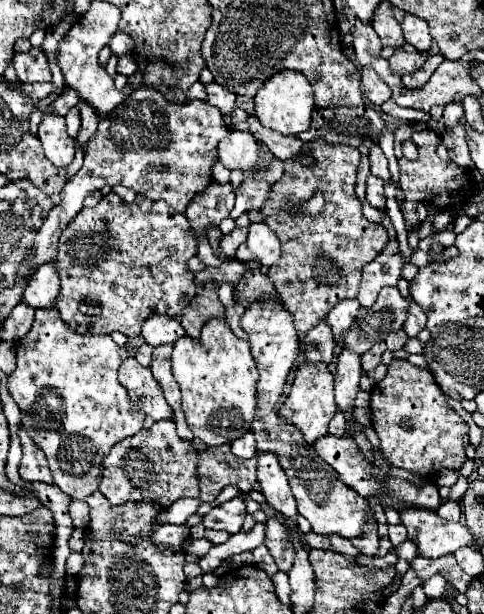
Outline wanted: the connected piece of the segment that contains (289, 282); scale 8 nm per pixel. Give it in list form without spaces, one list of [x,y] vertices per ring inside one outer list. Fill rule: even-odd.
[[[312,140],[308,142],[306,154],[316,160],[316,166],[302,168],[296,164],[296,158],[286,160],[286,172],[278,180],[278,192],[274,192],[274,200],[268,200],[262,208],[268,216],[264,222],[282,242],[282,258],[268,270],[266,276],[270,276],[270,282],[280,294],[284,306],[292,312],[294,328],[300,334],[306,334],[320,320],[324,320],[338,302],[358,296],[364,264],[374,260],[388,244],[388,232],[384,226],[364,218],[360,200],[354,192],[356,170],[362,158],[358,148]],[[316,188],[326,196],[322,216],[288,216],[280,210],[286,202],[306,202]]]

